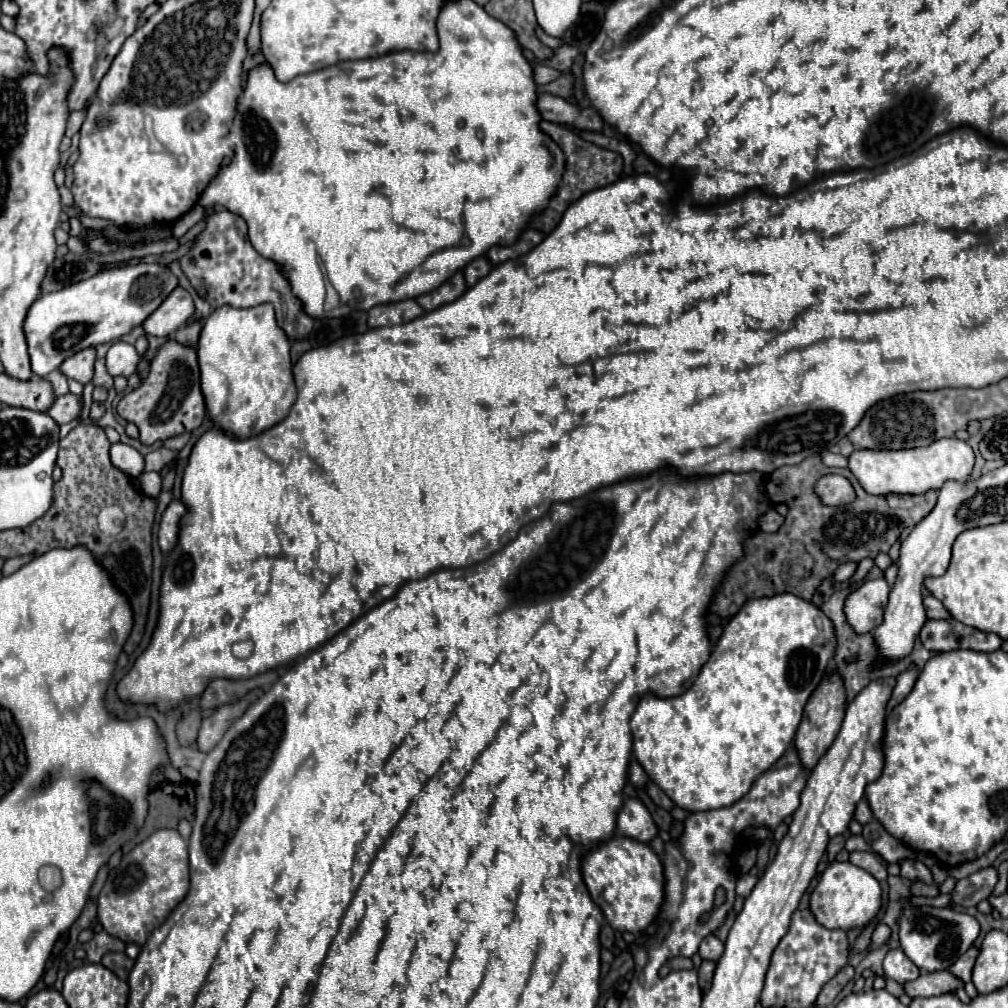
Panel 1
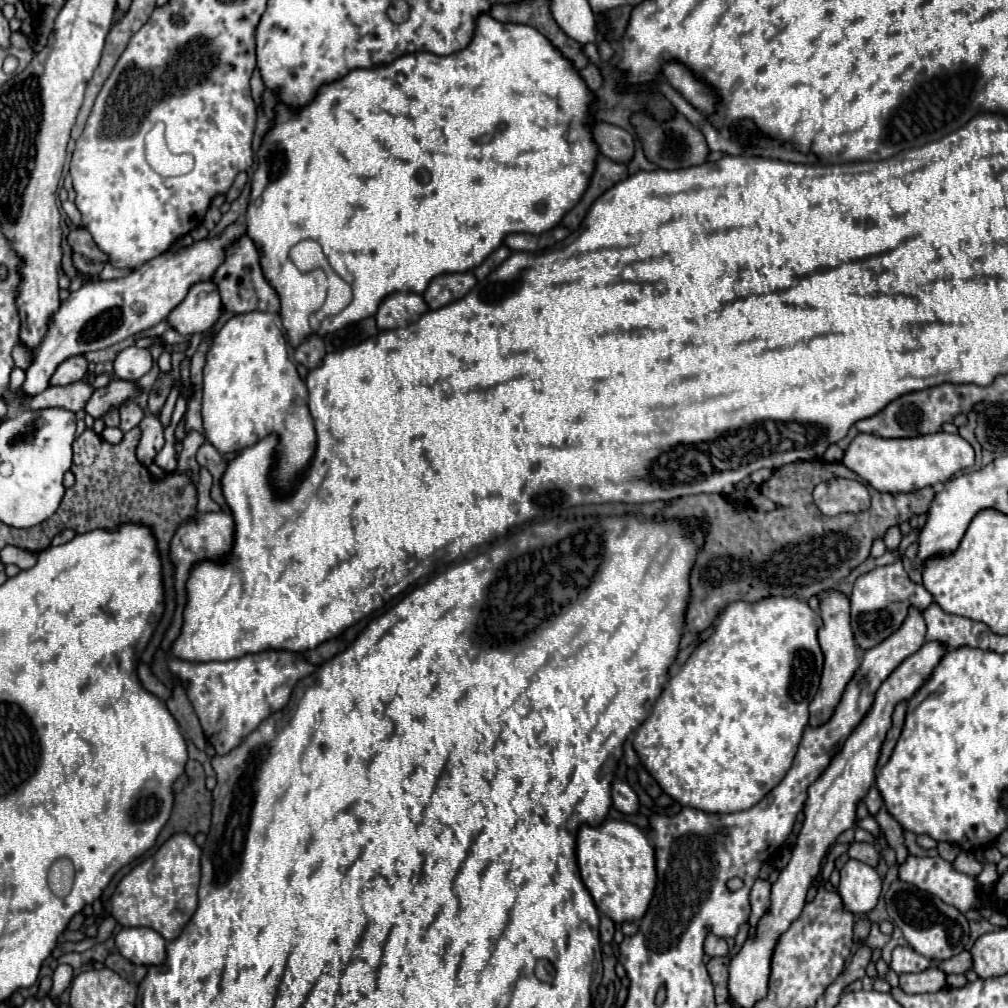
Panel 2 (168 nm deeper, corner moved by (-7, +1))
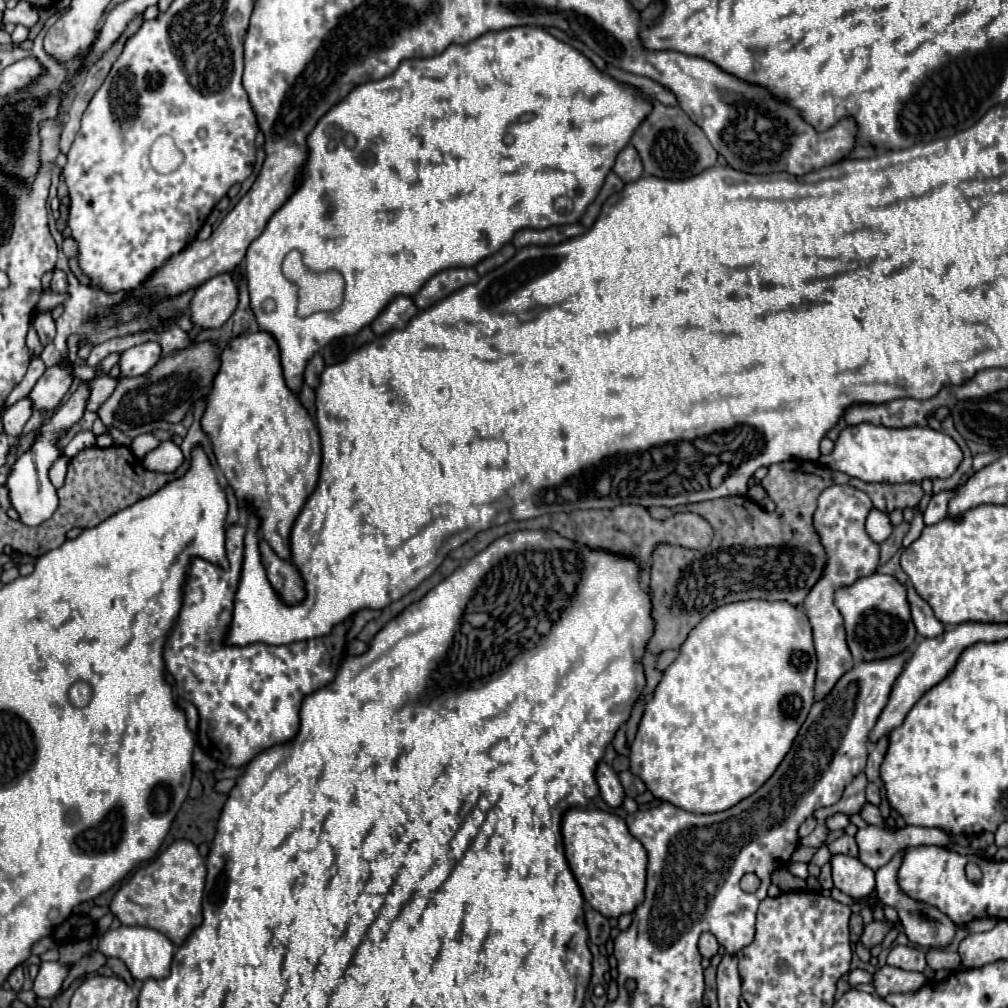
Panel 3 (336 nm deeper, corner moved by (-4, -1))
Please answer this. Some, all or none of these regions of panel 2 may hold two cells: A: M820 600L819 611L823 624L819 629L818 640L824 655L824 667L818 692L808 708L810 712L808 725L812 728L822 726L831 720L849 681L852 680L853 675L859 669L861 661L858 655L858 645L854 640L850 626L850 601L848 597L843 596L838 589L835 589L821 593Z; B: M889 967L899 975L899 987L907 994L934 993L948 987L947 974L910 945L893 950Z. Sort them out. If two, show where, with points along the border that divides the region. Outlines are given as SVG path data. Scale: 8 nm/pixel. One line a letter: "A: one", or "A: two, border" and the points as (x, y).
A: one
B: two, border (933, 962), (922, 971), (901, 973), (899, 975)

